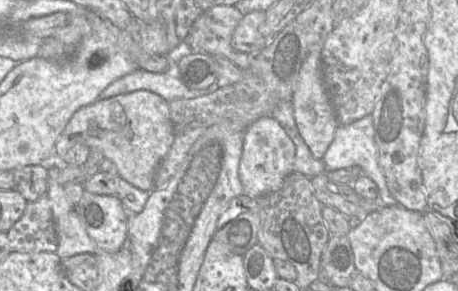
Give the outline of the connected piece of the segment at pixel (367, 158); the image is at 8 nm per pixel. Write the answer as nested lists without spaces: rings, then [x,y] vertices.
[[[371,114],[350,124],[338,124],[334,138],[321,160],[325,165],[326,172],[359,166],[364,174],[377,184],[381,202],[386,206],[398,205],[387,187],[385,176],[379,166],[378,149],[374,140],[374,126]]]

